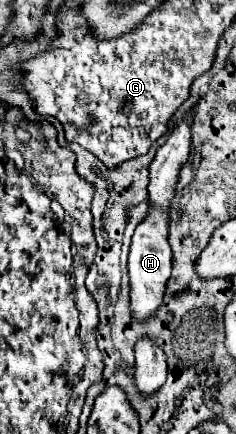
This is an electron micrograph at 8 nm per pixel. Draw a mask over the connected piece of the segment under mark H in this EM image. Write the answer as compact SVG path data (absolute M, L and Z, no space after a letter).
M189 110L177 124L173 134L167 138L167 142L157 150L151 166L149 166L149 214L147 218L135 228L133 234L133 242L131 242L131 250L129 250L129 278L131 278L131 310L135 314L137 320L147 320L149 316L153 316L153 312L161 306L163 302L163 294L165 294L165 286L167 280L171 276L171 246L167 242L169 236L169 208L171 208L171 200L175 196L175 186L179 182L179 170L183 168L183 164L189 158L189 148L191 148L191 124L193 124L193 116L195 110Z

